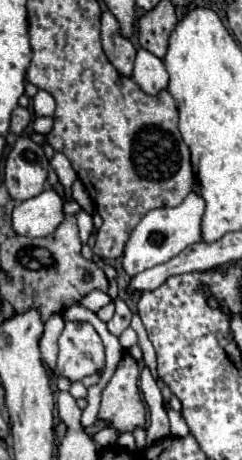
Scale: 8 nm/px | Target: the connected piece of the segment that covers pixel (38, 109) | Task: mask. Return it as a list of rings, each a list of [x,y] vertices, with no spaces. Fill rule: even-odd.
[[[38,90],[38,94],[32,98],[32,106],[34,106],[34,114],[36,116],[54,116],[56,102],[48,92]]]

